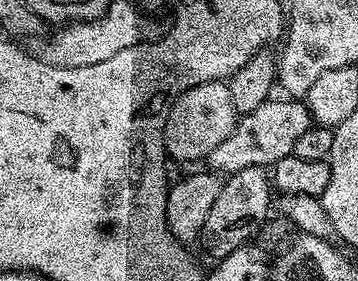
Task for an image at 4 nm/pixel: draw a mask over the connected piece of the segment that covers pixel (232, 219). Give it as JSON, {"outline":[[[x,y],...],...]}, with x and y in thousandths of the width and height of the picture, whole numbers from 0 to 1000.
{"outline":[[[732,587],[687,594],[687,609],[651,616],[617,655],[564,819],[564,861],[592,922],[642,907],[642,893],[665,893],[665,879],[696,868],[712,847],[704,840],[726,811],[726,826],[740,811],[751,783],[746,772],[749,740],[760,730],[760,687],[765,673],[754,655],[751,605]]]}

